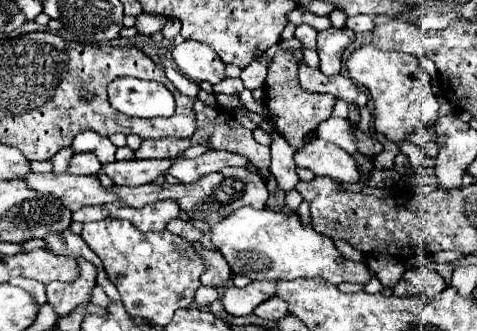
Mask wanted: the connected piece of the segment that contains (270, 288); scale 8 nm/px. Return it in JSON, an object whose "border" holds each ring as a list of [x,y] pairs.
{"border":[[[251,281],[247,287],[235,287],[229,285],[223,289],[221,303],[229,315],[251,315],[253,309],[263,303],[265,299],[275,295],[275,283],[273,281]]]}

